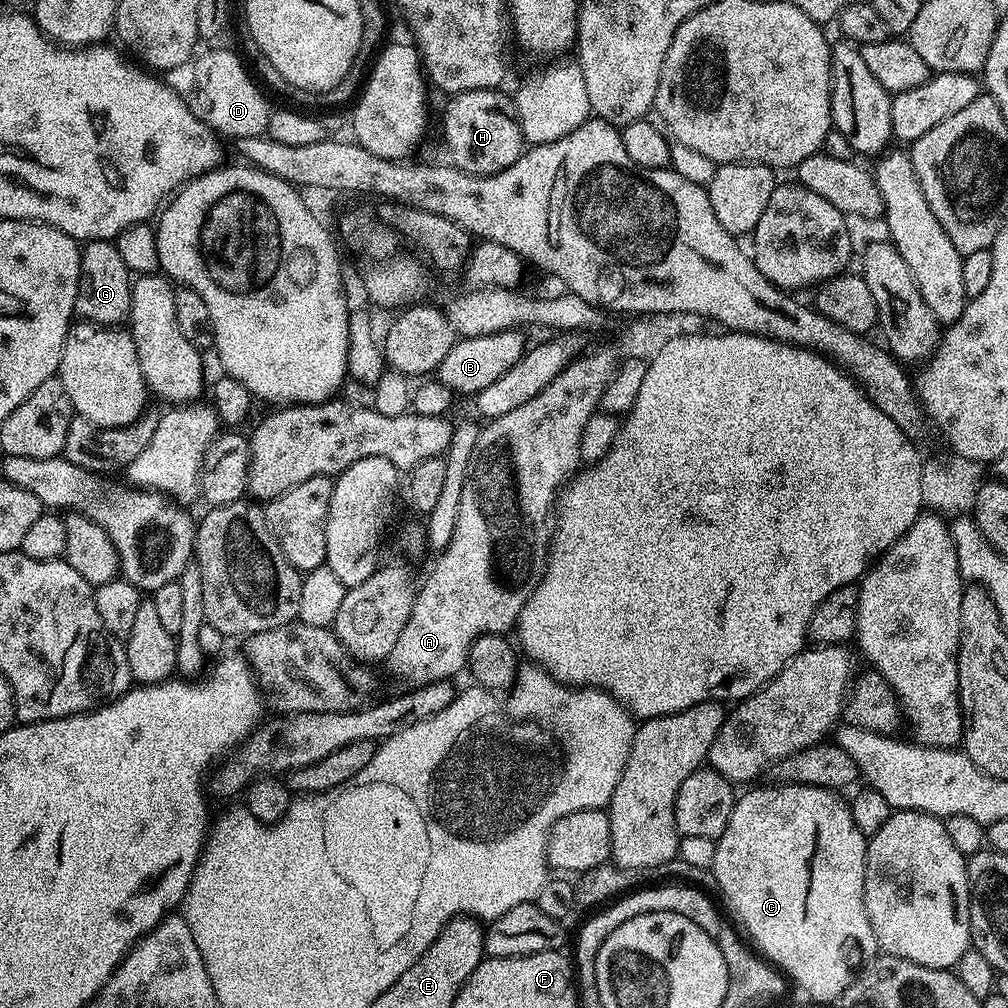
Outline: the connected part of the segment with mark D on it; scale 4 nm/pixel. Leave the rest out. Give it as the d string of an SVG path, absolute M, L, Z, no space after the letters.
M212 48L199 56L200 53L191 65L190 107L193 114L207 128L221 137L232 136L233 141L265 135L268 130L270 105L267 98L260 93L261 85L254 79L253 73L244 69L239 54L228 48Z

